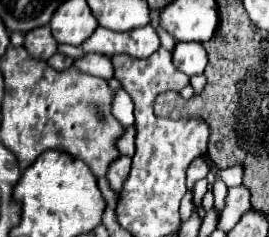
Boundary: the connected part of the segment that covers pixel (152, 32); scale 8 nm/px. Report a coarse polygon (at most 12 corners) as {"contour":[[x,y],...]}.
{"contour":[[150,23],[132,31],[98,27],[86,53],[146,59],[160,47]]}

